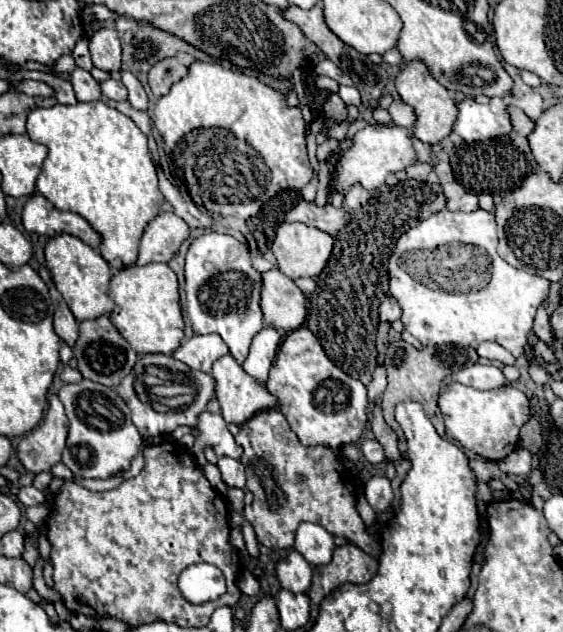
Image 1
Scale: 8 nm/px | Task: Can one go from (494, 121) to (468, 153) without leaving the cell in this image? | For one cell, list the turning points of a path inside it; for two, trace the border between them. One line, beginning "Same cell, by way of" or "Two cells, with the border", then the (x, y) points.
Two cells, with the border (459, 140), (473, 143), (508, 136), (512, 132), (512, 120), (506, 108), (511, 103)

